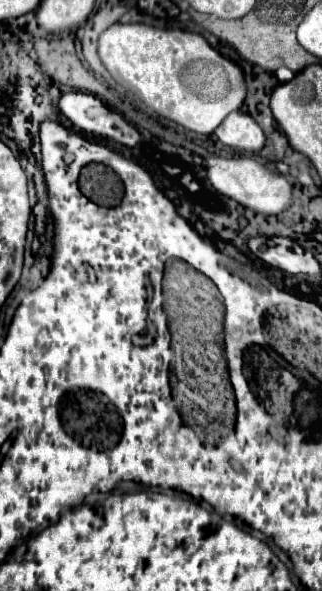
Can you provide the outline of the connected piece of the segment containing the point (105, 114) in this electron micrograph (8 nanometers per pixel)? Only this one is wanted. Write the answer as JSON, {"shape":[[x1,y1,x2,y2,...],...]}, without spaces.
{"shape":[[83,92,63,94,59,100,61,112,81,130,93,132,129,148,141,142,141,134,121,114,107,108,99,98]]}

